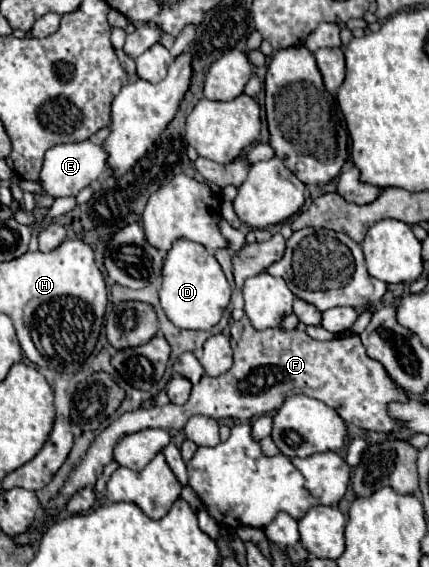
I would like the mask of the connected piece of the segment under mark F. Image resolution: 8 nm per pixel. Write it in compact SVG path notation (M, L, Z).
M244 316L238 322L230 324L230 342L234 350L234 366L222 376L202 376L198 384L194 384L190 400L184 406L166 404L162 408L138 408L134 412L122 414L114 420L90 446L86 458L80 466L74 468L72 476L64 482L60 490L60 498L50 502L50 510L46 520L58 514L68 498L82 490L86 484L94 484L96 478L102 474L104 466L112 462L112 448L116 440L124 434L132 434L144 428L166 428L166 430L180 430L186 426L188 418L194 414L204 414L216 420L222 418L238 418L238 420L252 420L266 412L274 412L280 408L284 398L292 394L304 394L324 402L326 406L334 408L344 422L356 424L364 430L376 432L396 432L400 430L398 422L388 416L386 404L392 400L408 400L404 394L386 374L384 366L376 360L366 356L366 350L358 336L338 336L326 342L312 340L306 332L300 330L280 330L280 328L266 328L256 330L250 320Z

